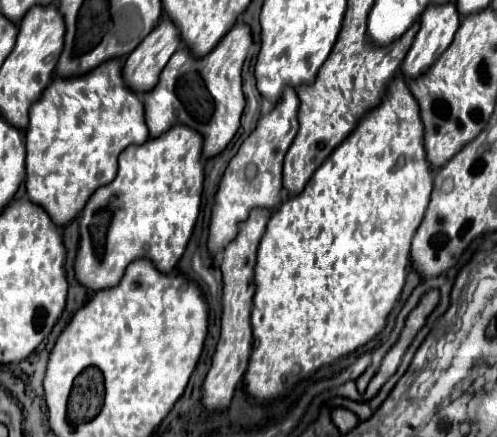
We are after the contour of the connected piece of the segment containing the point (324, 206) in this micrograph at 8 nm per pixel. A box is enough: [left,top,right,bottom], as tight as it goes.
[244,75,432,399]

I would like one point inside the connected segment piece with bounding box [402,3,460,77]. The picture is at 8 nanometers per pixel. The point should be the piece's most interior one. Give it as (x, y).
(438, 23)

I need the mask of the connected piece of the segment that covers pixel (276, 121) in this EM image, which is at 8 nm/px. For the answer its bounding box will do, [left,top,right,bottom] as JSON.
[208,87,298,253]

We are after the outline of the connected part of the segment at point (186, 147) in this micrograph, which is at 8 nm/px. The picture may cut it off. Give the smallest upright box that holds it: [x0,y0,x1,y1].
[74,125,204,291]

